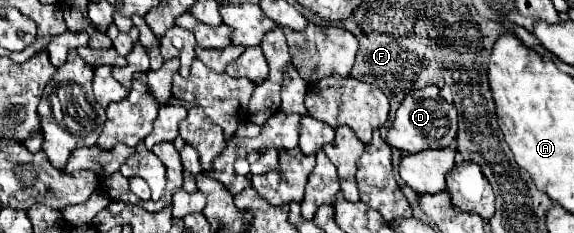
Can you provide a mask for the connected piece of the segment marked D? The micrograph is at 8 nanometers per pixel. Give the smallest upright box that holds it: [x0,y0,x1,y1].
[387,87,457,153]

